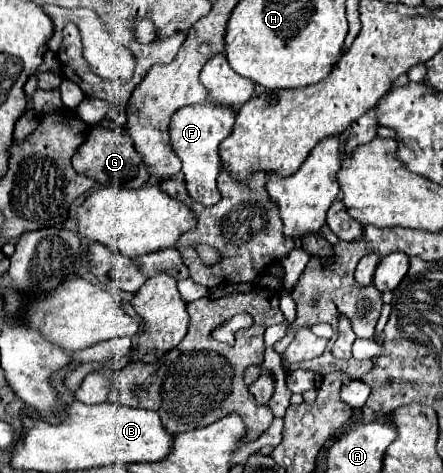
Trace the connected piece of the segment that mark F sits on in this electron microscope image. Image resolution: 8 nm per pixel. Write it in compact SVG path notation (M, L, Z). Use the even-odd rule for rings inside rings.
M213 101L203 105L189 105L179 109L169 125L171 131L171 145L175 153L183 161L183 175L187 181L189 195L203 205L213 205L221 201L221 193L215 187L215 179L221 173L221 157L219 157L219 145L225 137L229 137L233 125L235 125L237 109L231 105L215 105Z

